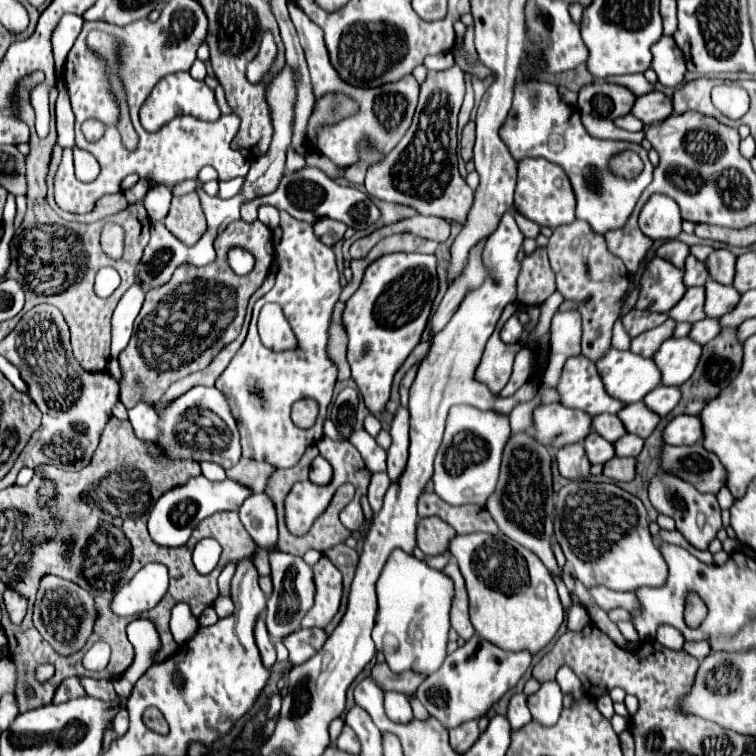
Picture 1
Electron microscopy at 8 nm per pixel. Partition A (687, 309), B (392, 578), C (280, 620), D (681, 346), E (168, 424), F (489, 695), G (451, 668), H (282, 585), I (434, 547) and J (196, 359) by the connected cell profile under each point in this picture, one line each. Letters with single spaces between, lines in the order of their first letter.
A
B
C H
D
E
F G
I
J

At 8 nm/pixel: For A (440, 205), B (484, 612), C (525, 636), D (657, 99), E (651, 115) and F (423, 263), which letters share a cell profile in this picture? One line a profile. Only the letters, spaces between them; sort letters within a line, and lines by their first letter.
A
B C
D E
F

